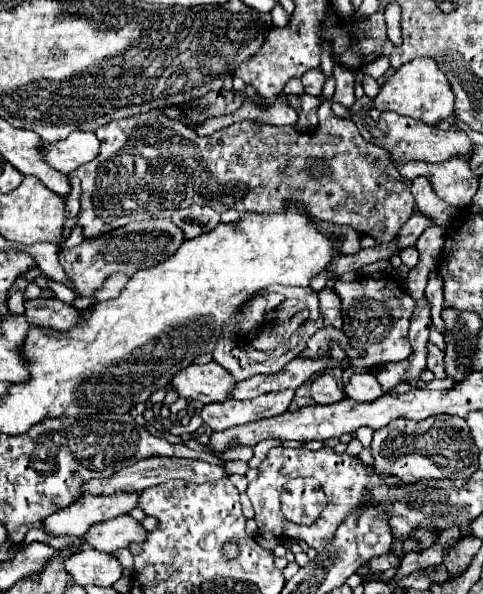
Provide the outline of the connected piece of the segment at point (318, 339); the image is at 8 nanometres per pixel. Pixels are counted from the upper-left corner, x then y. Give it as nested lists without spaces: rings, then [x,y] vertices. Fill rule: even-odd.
[[[322,327],[320,331],[316,331],[310,341],[308,341],[308,347],[302,351],[300,357],[306,357],[306,359],[312,359],[312,357],[318,357],[320,353],[326,353],[328,351],[328,345],[330,341],[334,343],[346,343],[346,335],[342,331],[334,331],[334,327]]]

